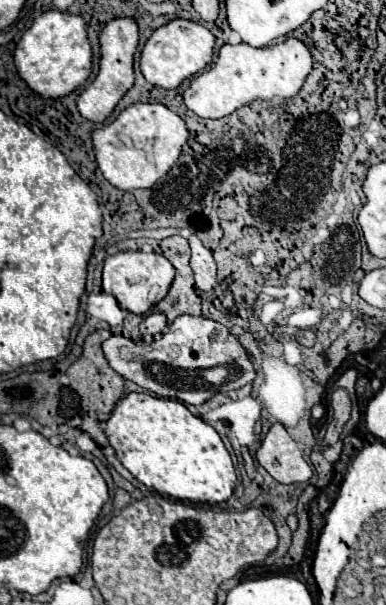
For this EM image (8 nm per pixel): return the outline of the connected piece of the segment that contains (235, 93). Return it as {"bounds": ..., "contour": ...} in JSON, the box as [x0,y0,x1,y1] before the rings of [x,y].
{"bounds":[184,37,310,119],"contour":[[[288,37],[262,49],[254,49],[244,43],[224,45],[218,53],[216,65],[192,79],[190,87],[184,91],[184,103],[194,115],[202,119],[222,119],[258,99],[294,97],[302,89],[310,71],[310,51],[302,41],[294,37]]]}

